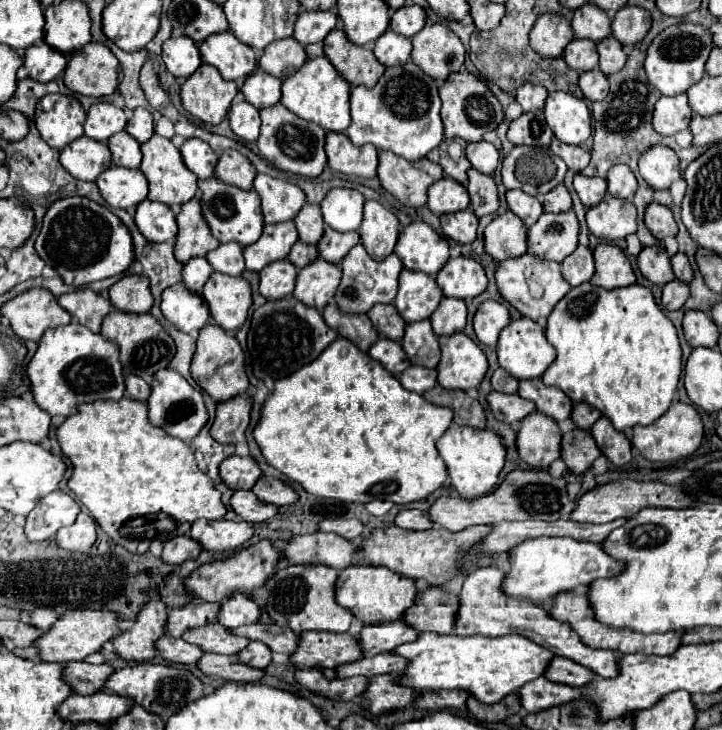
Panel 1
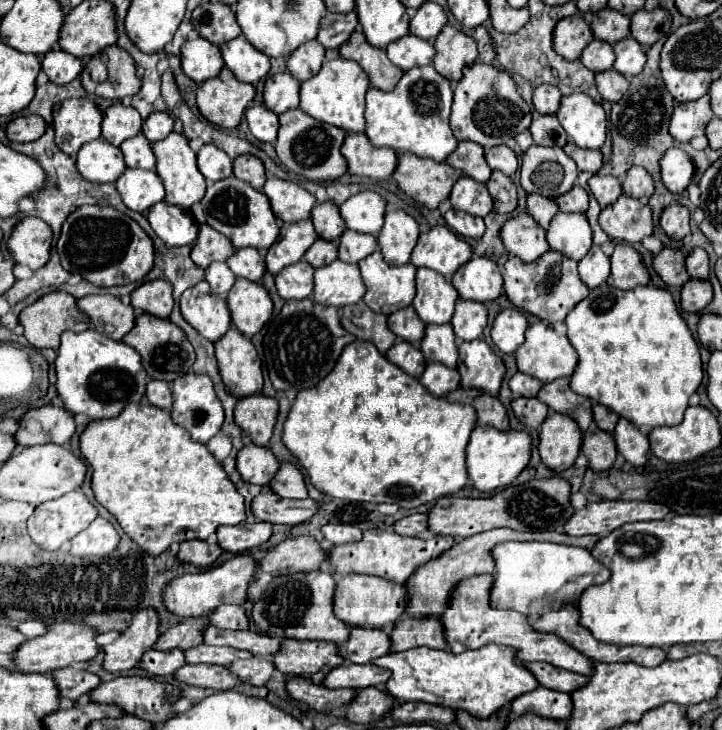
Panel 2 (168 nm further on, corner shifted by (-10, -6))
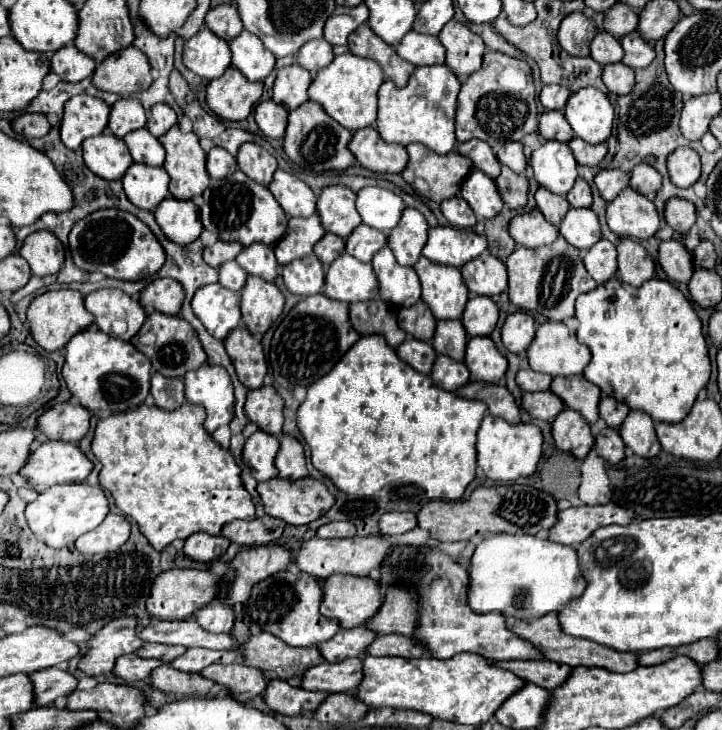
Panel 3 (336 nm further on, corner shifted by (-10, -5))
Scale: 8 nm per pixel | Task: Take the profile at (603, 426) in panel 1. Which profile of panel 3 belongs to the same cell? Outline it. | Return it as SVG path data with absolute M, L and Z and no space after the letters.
M632 410L626 416L620 428L620 436L626 442L626 446L630 446L642 458L654 458L660 452L660 442L654 432L654 422L642 410Z

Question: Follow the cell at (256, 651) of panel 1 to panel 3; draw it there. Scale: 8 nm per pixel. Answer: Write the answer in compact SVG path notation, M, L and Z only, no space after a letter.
M212 664L212 666L204 668L204 670L200 672L200 676L208 678L208 680L212 680L212 682L216 682L216 684L220 684L220 686L227 689L234 699L241 703L247 702L255 697L256 694L264 694L264 690L266 690L266 680L264 680L264 676L260 674L260 670L254 670L254 668L244 666L244 664L226 664L226 666L224 666L224 664Z

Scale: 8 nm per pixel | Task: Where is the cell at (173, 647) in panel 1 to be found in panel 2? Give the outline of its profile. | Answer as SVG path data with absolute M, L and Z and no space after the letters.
M176 647L172 651L158 651L158 649L148 649L142 657L142 669L154 673L154 675L172 675L180 667L186 665L184 653Z

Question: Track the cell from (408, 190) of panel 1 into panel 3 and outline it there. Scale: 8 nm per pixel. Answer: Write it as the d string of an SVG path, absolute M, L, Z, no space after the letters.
M412 143L406 149L409 160L402 176L408 184L412 184L416 178L426 180L430 186L430 198L434 202L442 202L458 194L472 168L470 158L458 154L456 148L452 154L441 156L421 143Z

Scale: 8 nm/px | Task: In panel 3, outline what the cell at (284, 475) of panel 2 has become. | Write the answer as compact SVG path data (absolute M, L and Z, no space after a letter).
M282 434L280 450L276 456L276 468L280 470L280 478L286 478L286 480L298 480L308 474L304 446L298 438L290 434Z

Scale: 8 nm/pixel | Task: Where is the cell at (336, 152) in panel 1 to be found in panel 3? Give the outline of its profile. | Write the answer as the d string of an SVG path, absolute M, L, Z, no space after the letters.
M372 126L356 130L348 148L356 156L356 160L372 172L402 172L408 164L406 148L388 146Z

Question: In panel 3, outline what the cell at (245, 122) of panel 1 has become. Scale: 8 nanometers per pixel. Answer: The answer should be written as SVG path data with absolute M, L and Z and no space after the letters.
M274 100L260 102L254 110L254 118L268 138L284 136L284 130L288 126L288 110L284 106L278 106Z

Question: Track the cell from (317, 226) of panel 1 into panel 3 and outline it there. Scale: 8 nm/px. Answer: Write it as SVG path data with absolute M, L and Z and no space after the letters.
M344 184L326 186L322 190L316 210L326 232L338 234L340 238L348 238L348 234L352 234L352 230L362 222L354 202L356 192Z

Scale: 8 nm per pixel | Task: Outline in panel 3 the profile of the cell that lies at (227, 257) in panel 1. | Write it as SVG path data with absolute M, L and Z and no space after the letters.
M252 244L244 248L238 256L236 262L252 276L260 276L268 282L274 282L278 276L278 262L272 254L272 246L264 244Z

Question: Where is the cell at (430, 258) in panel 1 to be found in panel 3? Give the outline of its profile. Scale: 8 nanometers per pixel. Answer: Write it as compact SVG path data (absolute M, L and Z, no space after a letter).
M436 226L428 232L428 242L422 250L426 258L438 264L464 266L486 250L486 236L472 230L460 230L452 226Z

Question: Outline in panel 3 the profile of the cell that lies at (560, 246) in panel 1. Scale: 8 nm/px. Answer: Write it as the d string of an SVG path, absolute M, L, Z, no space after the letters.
M570 208L560 224L560 234L574 248L586 250L602 238L598 216L590 208Z

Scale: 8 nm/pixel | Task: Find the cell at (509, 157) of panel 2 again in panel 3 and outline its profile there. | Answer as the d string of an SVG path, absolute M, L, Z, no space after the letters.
M520 142L506 144L504 148L500 148L500 152L496 156L504 166L512 168L514 172L524 172L528 166L528 160L524 156L524 146Z

